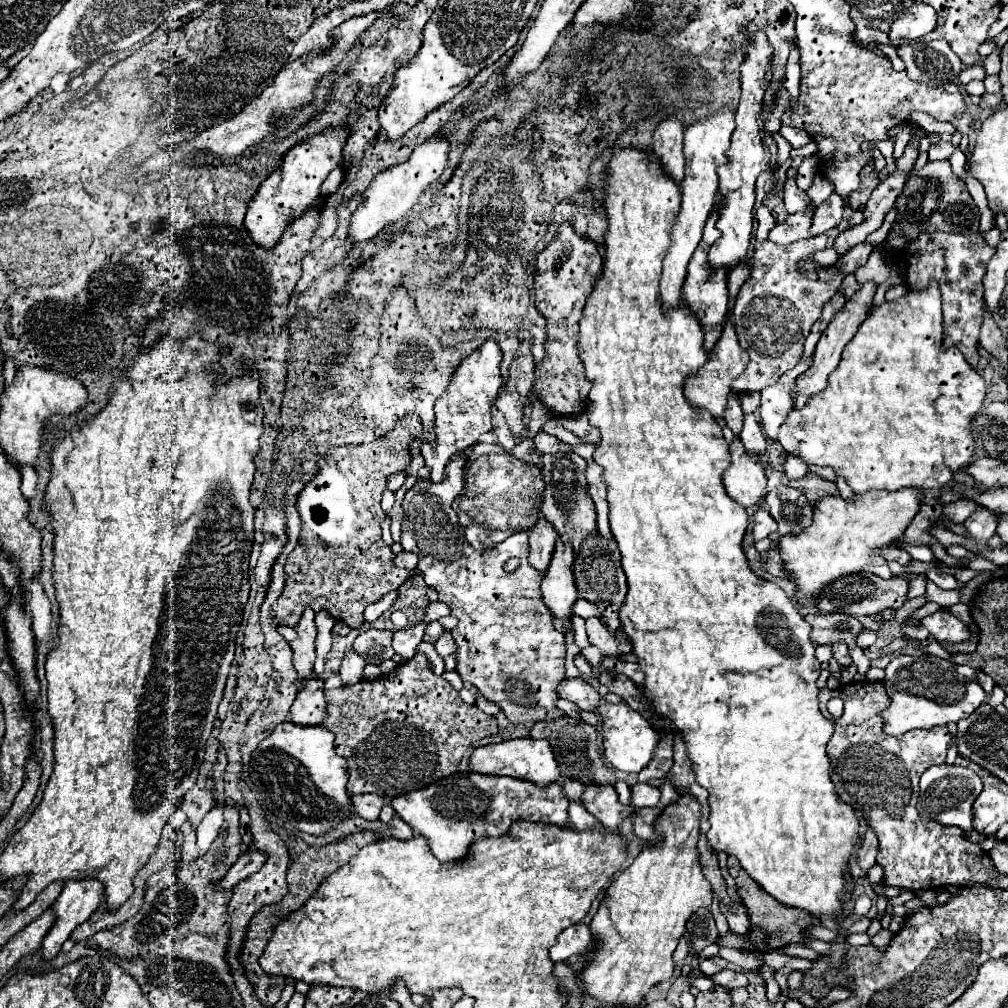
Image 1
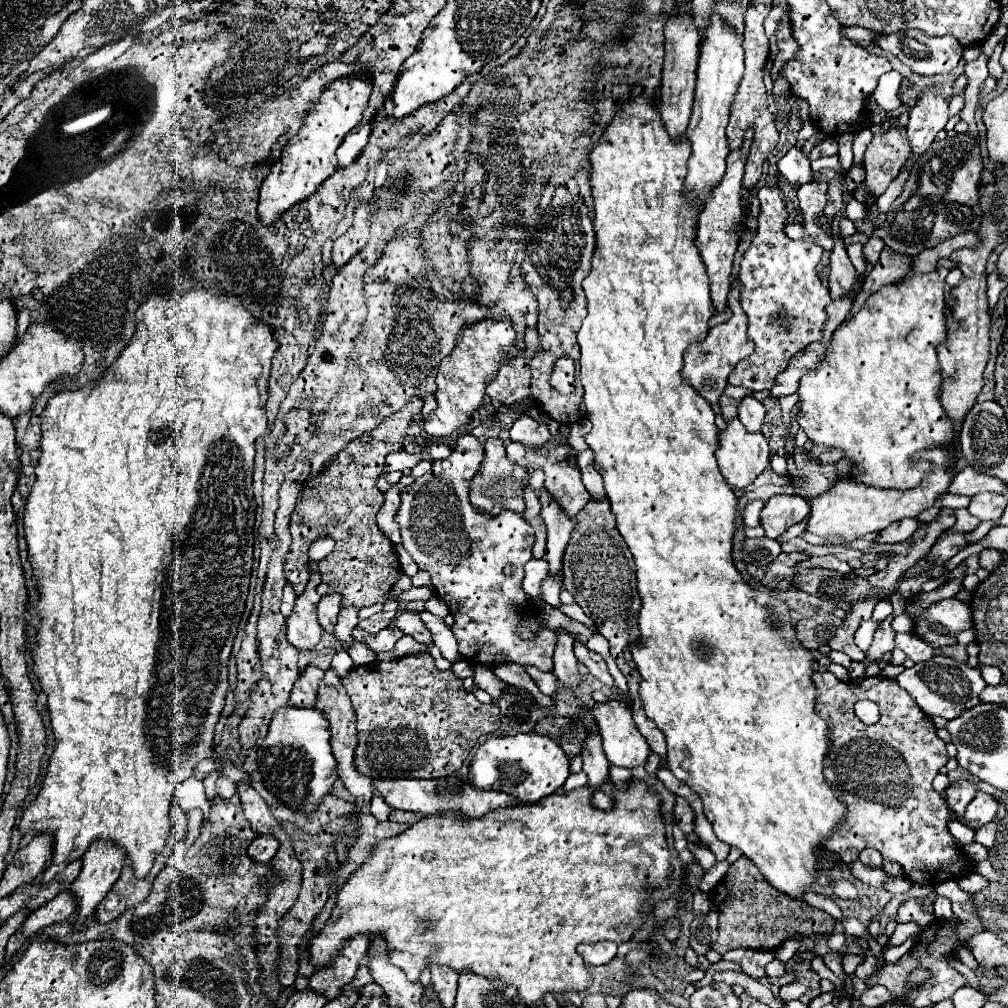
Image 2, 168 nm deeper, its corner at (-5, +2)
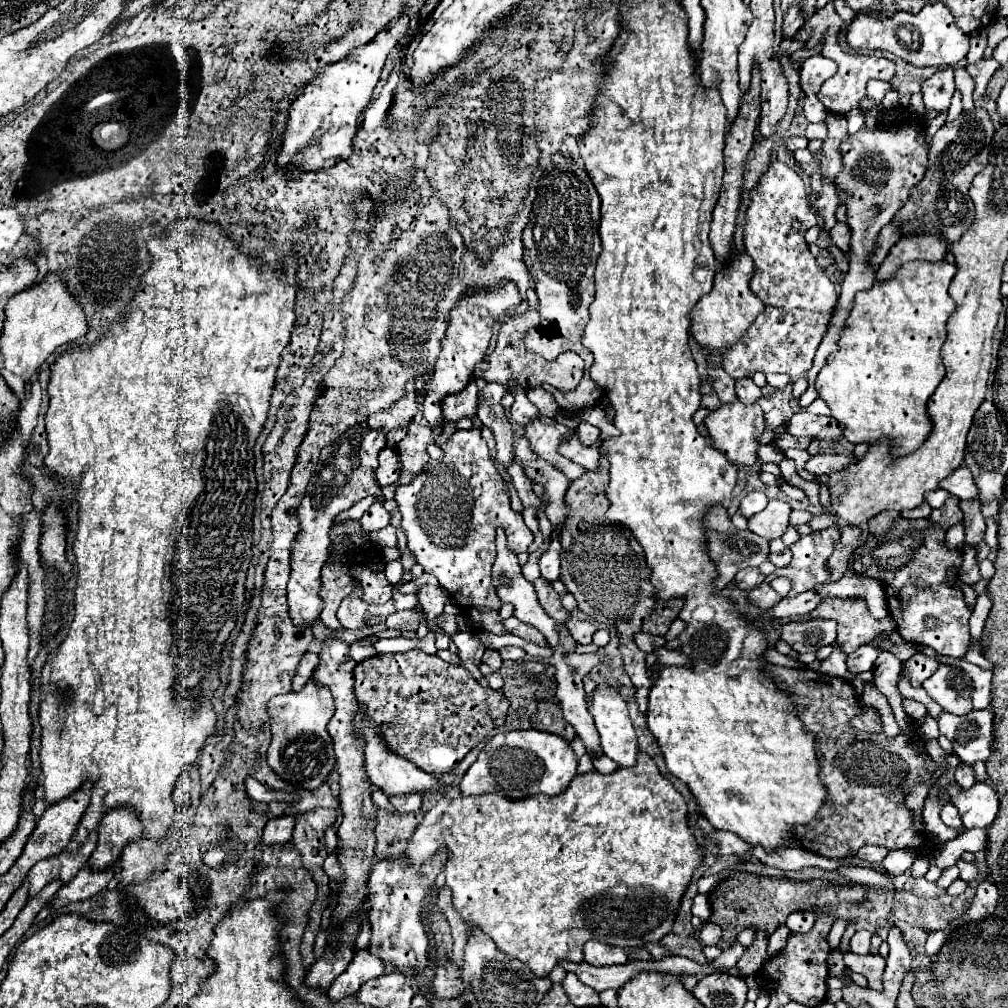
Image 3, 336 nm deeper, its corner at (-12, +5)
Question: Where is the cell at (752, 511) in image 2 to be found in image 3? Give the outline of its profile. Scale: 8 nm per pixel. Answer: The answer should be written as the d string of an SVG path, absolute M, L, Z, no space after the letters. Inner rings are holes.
M752 491L740 501L740 511L744 517L752 517L760 513L766 507L766 503L768 503L768 497L762 491Z

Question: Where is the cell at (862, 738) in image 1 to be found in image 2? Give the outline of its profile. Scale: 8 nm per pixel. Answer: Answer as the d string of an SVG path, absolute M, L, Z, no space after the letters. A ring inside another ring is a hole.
M825 670L825 672L813 674L813 680L817 684L815 712L819 712L827 720L829 732L831 732L831 744L829 744L823 772L835 796L849 810L847 820L835 828L833 836L825 842L825 848L839 854L841 860L847 864L858 859L861 850L875 848L881 852L883 860L899 862L903 868L903 874L913 884L941 884L945 880L957 880L965 876L969 872L967 864L971 862L971 858L965 856L963 848L949 832L947 826L951 822L951 810L947 808L941 794L933 790L933 778L949 760L945 742L937 736L937 728L933 720L925 716L925 712L917 708L909 692L905 692L891 678L867 676L867 678L841 682L835 678L833 672ZM863 698L879 706L881 718L873 726L863 724L853 712L853 704Z

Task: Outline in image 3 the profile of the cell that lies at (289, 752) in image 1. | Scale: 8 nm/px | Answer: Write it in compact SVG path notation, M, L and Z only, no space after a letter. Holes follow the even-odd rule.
M314 679L300 691L276 695L268 701L268 715L272 725L272 741L268 745L268 765L292 787L292 789L316 789L336 765L332 737L328 735L328 721L334 713L334 701L328 689L320 689Z

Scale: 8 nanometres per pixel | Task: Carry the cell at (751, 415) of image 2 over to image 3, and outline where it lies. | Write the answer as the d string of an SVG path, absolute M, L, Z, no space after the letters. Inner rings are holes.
M744 377L744 379L736 381L736 395L740 397L742 403L756 403L762 397L762 391L760 391L760 387L754 385L754 381L750 377L748 379Z

